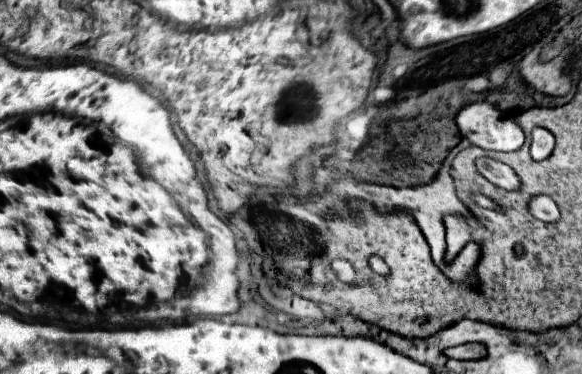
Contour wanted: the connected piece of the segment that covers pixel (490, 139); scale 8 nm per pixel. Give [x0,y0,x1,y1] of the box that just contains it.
[455,101,525,151]

